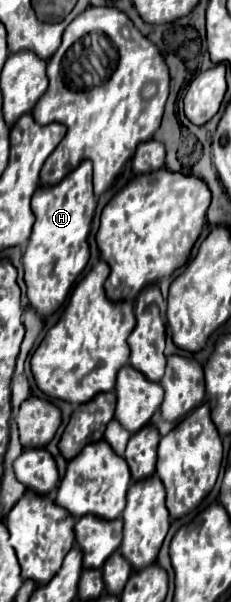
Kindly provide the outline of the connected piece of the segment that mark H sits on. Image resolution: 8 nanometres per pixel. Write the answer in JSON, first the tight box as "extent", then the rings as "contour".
{"extent":[24,160,96,316],"contour":[[[84,160],[56,186],[40,186],[32,196],[32,212],[36,216],[28,248],[24,252],[24,280],[30,306],[40,316],[54,314],[66,300],[72,284],[88,262],[88,234],[96,210],[92,192],[92,162]]]}

